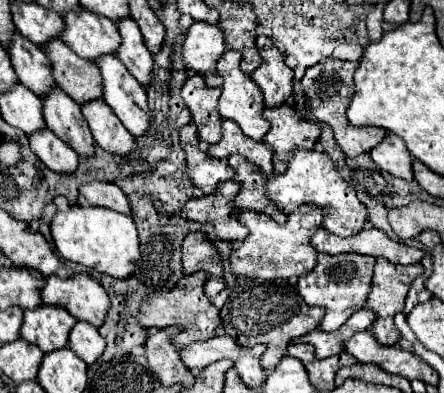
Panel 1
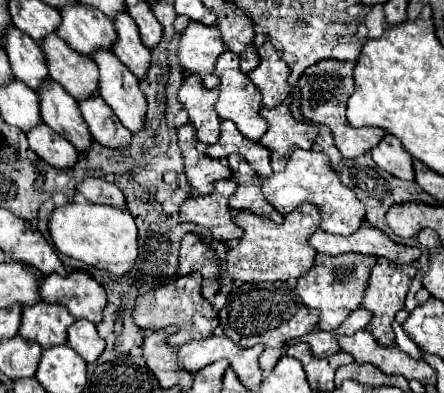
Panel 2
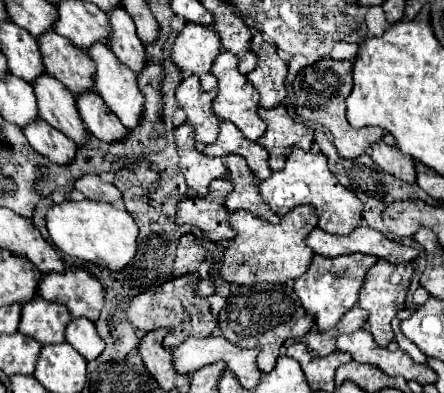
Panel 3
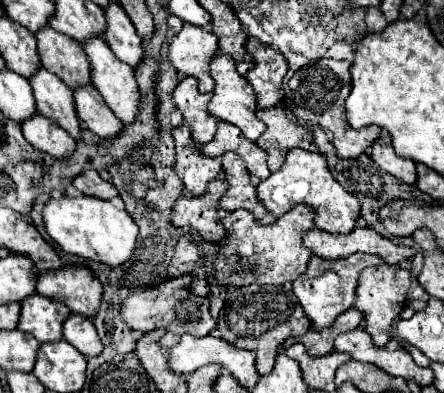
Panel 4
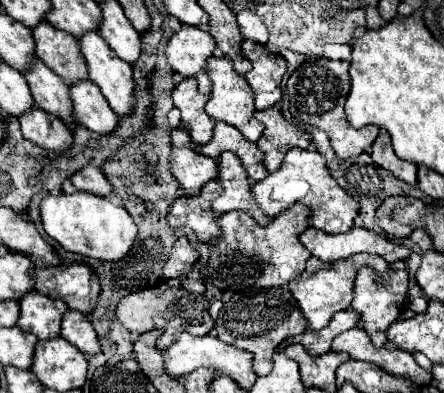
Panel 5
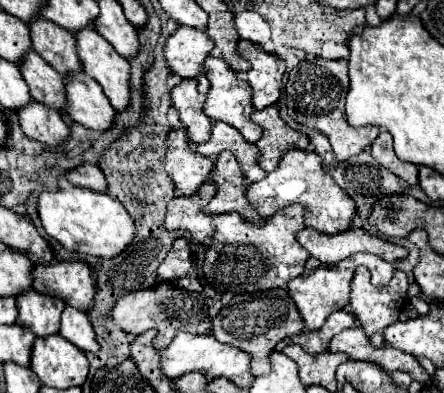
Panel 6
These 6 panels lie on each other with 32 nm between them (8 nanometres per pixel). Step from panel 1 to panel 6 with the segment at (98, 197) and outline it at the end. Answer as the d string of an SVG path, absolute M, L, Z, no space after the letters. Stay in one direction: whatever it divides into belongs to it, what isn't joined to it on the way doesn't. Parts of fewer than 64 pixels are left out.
M82 164L80 168L74 168L74 172L68 172L68 182L78 188L88 188L94 192L106 192L108 182L102 174L102 170L94 164Z

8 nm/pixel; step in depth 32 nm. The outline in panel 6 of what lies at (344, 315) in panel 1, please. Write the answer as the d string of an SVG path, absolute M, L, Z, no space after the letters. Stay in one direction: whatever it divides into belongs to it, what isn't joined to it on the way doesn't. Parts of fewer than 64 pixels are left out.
M354 254L354 256L344 258L336 266L314 266L312 260L310 260L306 270L298 278L288 282L288 294L296 302L296 306L298 306L300 314L302 314L308 330L322 328L326 318L332 312L342 310L342 308L348 306L348 302L350 302L350 282L352 282L354 272L356 272L358 266L366 266L370 270L376 270L376 274L392 274L396 270L394 264L382 260L380 256L374 256L374 254Z

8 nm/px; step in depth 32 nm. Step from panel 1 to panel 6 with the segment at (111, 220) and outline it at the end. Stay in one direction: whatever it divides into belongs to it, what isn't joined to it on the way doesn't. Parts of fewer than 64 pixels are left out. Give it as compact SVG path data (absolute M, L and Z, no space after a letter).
M70 188L44 192L38 202L38 214L46 234L58 240L70 252L82 252L98 258L112 258L124 252L136 236L136 226L126 208L108 194Z

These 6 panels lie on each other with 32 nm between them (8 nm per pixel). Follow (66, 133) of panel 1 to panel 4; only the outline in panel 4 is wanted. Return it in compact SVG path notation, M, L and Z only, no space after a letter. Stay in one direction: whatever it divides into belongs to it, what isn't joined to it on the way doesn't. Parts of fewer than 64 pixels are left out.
M38 68L38 72L30 78L30 84L38 104L38 114L56 122L74 140L80 140L82 126L76 116L72 90L58 76L52 76L46 68Z

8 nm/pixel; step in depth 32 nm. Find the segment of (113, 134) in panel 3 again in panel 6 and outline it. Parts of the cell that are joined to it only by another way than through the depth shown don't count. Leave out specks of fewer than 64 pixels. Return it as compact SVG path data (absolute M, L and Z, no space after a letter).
M78 74L66 82L66 98L66 114L72 122L98 132L106 132L114 124L116 112L110 108L100 84L96 84L96 80L92 80L88 74Z

